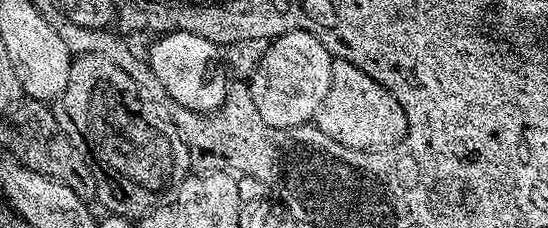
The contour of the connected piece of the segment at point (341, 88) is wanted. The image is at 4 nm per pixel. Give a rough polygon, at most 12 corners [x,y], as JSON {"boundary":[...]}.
{"boundary":[[333,61],[314,126],[351,150],[395,146],[406,112],[362,68]]}

